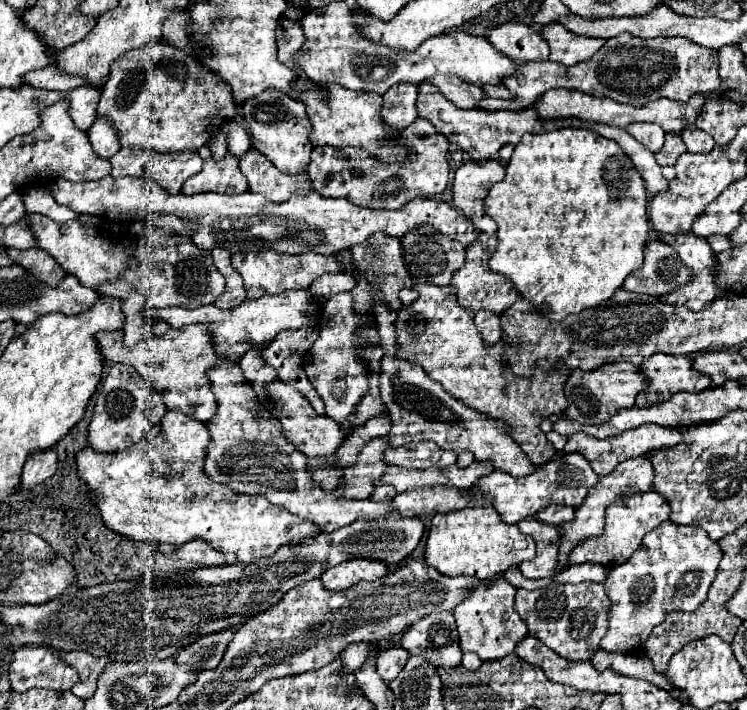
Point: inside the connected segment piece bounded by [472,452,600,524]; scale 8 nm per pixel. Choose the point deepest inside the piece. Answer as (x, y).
(566, 480)

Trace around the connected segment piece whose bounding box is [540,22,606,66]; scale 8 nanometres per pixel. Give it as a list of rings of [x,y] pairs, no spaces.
[[[560,22],[546,24],[540,34],[550,46],[550,60],[568,66],[590,60],[590,56],[594,56],[594,52],[598,52],[598,48],[602,48],[602,44],[606,42],[602,38],[584,38],[568,32]]]

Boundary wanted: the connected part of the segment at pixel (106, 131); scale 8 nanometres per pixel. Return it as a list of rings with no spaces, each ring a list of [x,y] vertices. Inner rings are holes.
[[[100,116],[96,118],[94,126],[90,128],[88,138],[90,138],[92,150],[94,150],[102,160],[110,160],[110,158],[120,150],[116,130],[112,128],[110,122],[106,122],[106,120],[100,118]]]

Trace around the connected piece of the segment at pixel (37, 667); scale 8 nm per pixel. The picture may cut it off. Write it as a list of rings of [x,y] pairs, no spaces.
[[[22,646],[14,650],[10,660],[10,684],[16,692],[26,692],[30,688],[50,688],[50,690],[70,690],[78,680],[78,672],[64,664],[50,648]]]

